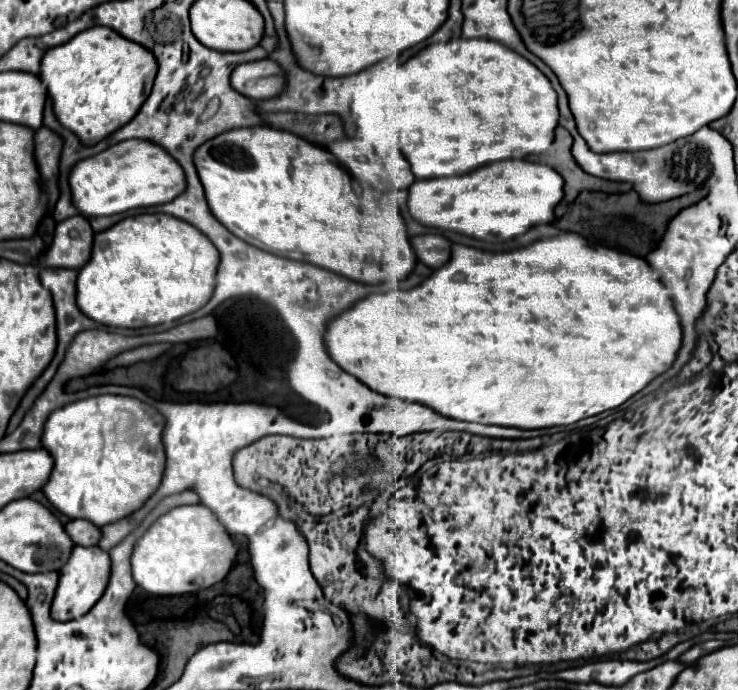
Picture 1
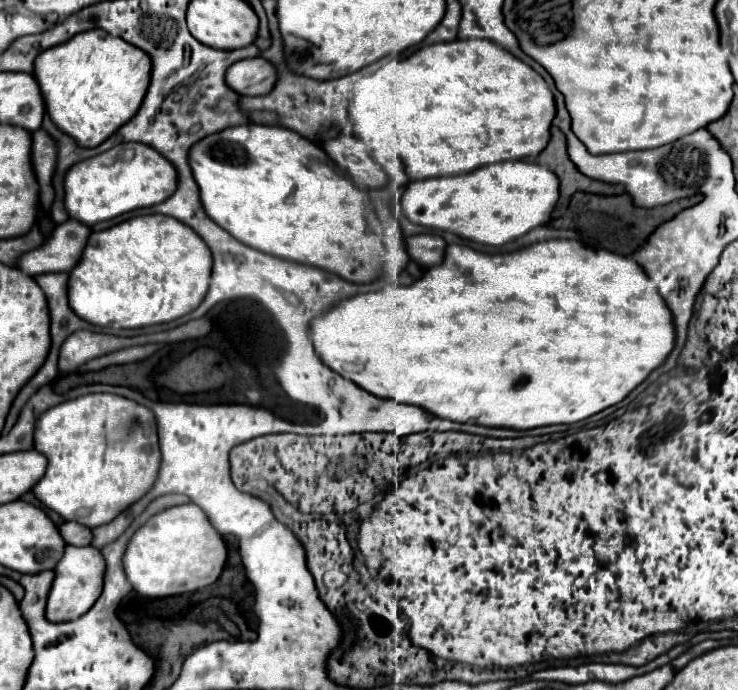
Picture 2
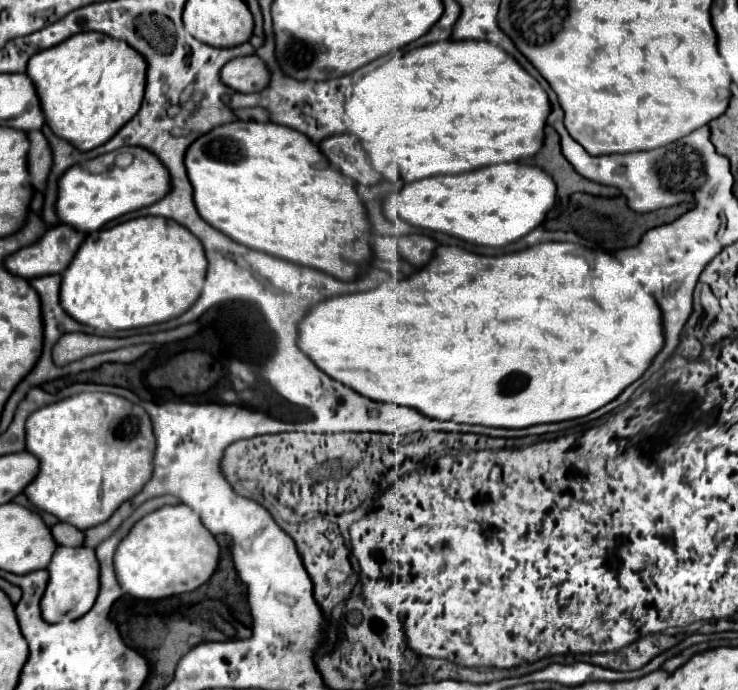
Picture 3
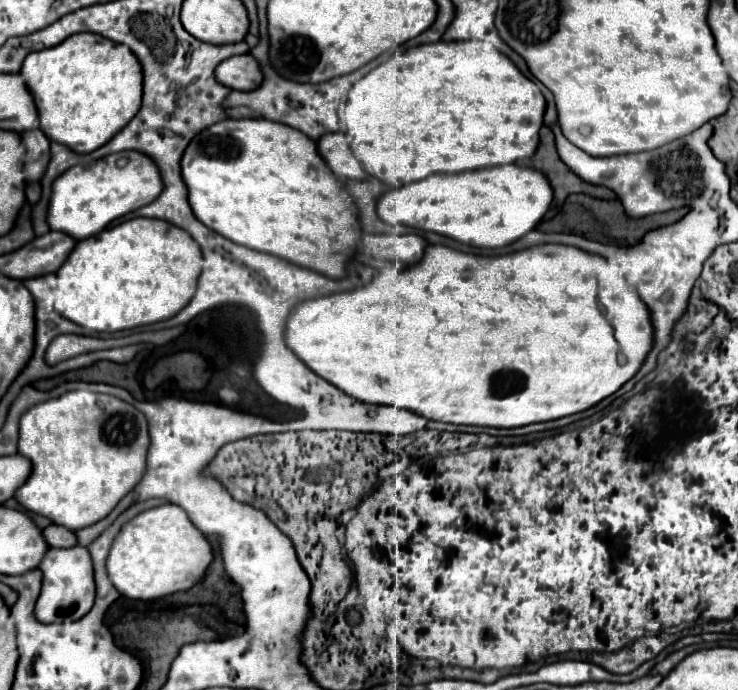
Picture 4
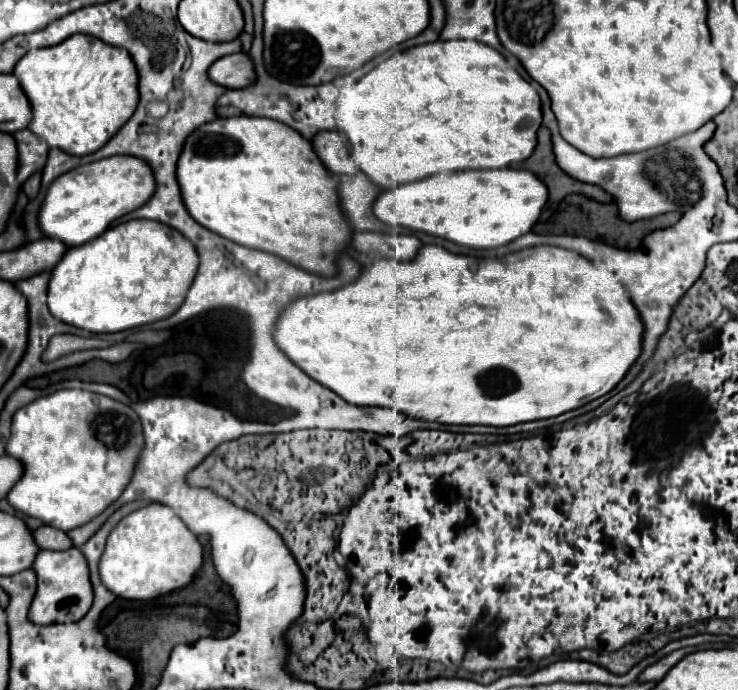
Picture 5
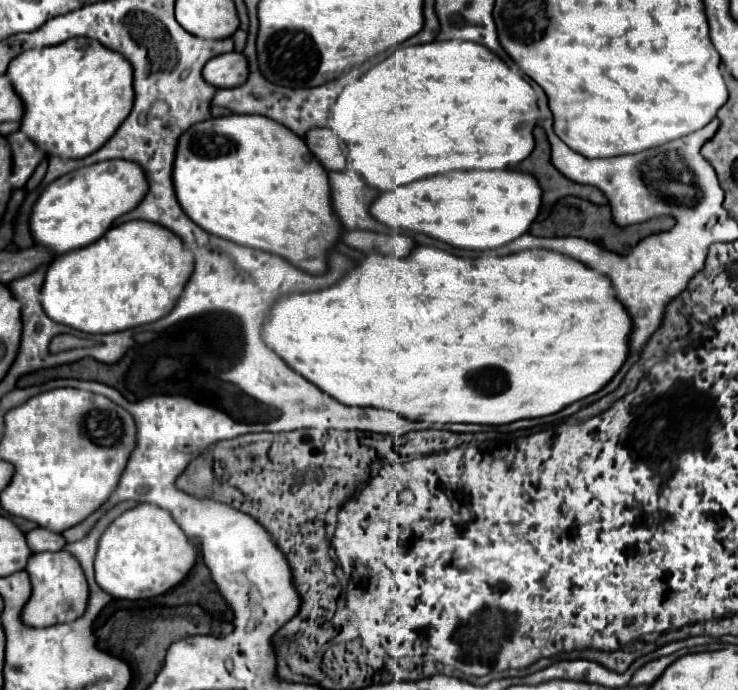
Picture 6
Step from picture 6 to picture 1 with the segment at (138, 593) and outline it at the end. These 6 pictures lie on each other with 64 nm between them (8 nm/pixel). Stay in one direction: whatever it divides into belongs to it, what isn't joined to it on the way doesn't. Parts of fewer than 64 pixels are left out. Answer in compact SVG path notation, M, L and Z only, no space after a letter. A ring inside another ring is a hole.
M202 504L178 506L160 516L136 542L130 566L136 586L154 596L190 594L224 580L236 558L236 544Z

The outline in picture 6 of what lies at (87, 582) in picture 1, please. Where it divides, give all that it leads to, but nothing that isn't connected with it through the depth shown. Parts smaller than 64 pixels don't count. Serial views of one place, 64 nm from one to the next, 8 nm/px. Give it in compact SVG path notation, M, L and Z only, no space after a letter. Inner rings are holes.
M38 552L32 554L26 572L32 582L32 594L22 610L22 622L32 628L46 628L64 622L72 622L84 614L88 602L88 588L84 574L80 572L80 564L68 556L68 552Z

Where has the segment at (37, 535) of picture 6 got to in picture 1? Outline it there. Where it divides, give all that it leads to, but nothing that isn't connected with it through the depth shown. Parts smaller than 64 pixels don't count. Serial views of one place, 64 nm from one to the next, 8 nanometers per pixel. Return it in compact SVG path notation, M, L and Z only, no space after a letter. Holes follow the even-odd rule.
M72 520L66 524L66 532L78 546L94 546L100 540L100 528L86 520Z

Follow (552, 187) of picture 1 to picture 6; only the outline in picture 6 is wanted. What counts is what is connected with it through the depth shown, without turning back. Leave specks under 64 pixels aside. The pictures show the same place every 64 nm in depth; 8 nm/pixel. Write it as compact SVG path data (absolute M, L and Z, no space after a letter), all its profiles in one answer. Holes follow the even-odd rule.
M514 170L446 172L446 174L430 176L424 180L416 180L412 184L406 184L406 186L392 190L392 192L380 194L374 200L370 214L378 222L382 222L390 228L420 232L420 234L432 236L440 242L446 242L454 248L492 250L492 248L500 248L500 246L512 242L514 238L522 236L524 232L528 232L532 220L538 216L540 198L542 198L542 190L540 190L536 178L530 174L524 174L524 172L514 172Z

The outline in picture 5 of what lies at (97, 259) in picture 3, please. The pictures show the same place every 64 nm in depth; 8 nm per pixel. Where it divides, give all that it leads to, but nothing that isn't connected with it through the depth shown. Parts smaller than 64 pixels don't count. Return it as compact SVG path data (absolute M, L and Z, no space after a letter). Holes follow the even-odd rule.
M128 220L108 228L102 236L90 240L88 244L66 250L62 260L50 272L48 310L56 320L94 334L138 328L168 318L180 308L196 276L196 268L198 254L192 248L192 242L180 232L152 220Z

